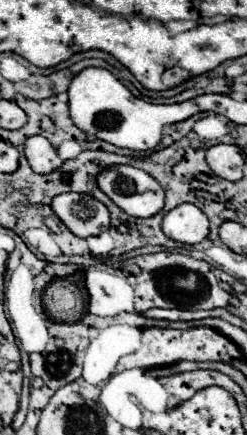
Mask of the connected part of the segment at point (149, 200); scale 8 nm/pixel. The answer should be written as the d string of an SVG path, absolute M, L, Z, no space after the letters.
M111 166L97 176L97 186L129 216L151 218L165 204L161 184L133 166Z

